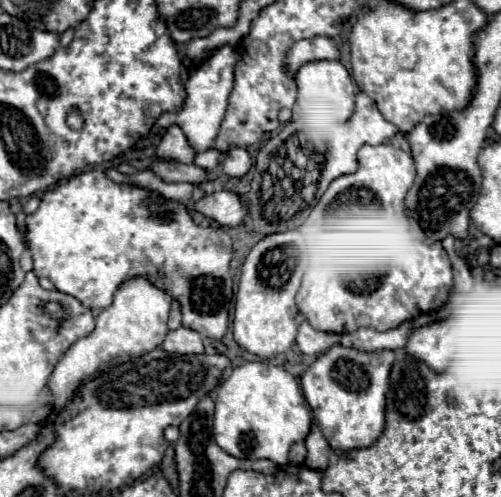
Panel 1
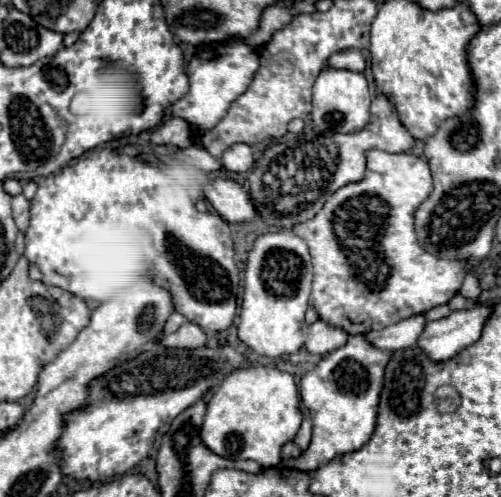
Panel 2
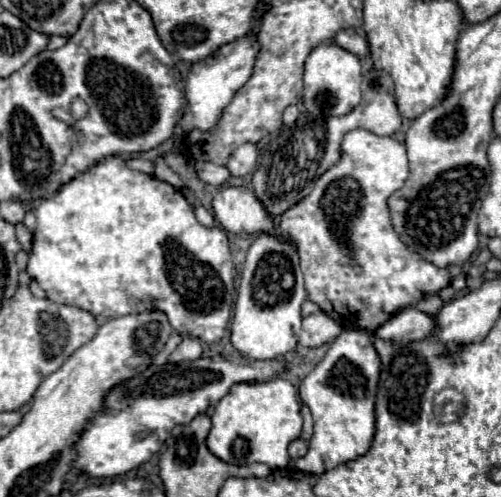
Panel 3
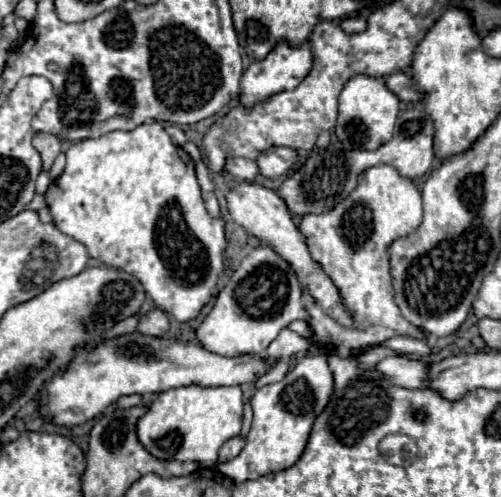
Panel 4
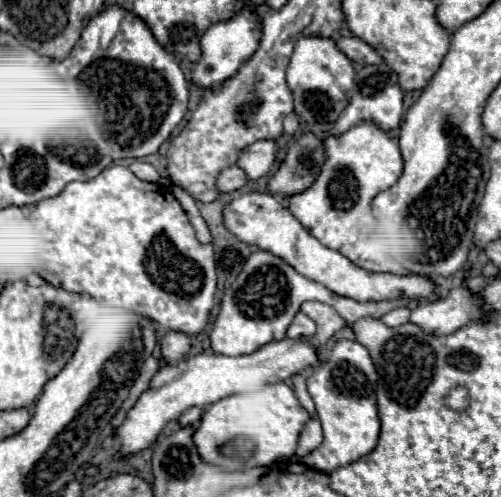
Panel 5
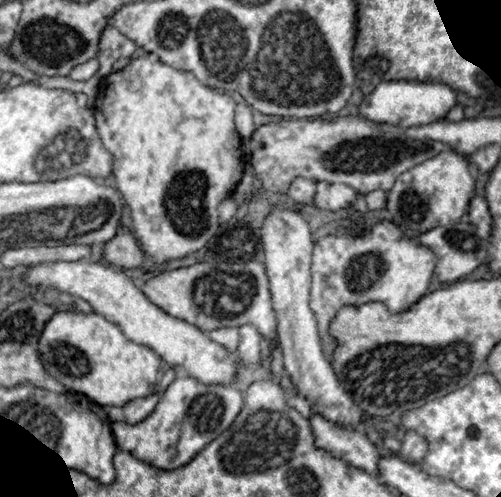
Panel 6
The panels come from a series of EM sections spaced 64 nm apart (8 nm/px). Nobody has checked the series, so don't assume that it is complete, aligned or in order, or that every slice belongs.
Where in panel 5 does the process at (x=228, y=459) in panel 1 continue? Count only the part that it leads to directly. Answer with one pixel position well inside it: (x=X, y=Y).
(x=186, y=486)

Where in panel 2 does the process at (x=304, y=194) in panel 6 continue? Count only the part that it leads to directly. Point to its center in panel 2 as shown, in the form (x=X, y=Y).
(x=195, y=156)

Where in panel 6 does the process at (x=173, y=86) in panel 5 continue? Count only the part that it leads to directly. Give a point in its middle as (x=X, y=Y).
(x=286, y=53)

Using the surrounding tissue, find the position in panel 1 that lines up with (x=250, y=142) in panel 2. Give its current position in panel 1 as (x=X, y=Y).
(x=250, y=143)

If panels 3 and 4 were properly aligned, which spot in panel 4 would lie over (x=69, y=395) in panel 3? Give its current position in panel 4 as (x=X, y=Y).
(x=33, y=329)

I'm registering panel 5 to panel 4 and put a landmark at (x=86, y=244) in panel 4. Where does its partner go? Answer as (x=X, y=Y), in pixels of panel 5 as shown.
(x=90, y=293)

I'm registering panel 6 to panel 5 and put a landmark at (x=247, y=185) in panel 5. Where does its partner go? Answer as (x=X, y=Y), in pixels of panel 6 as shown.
(x=299, y=199)

